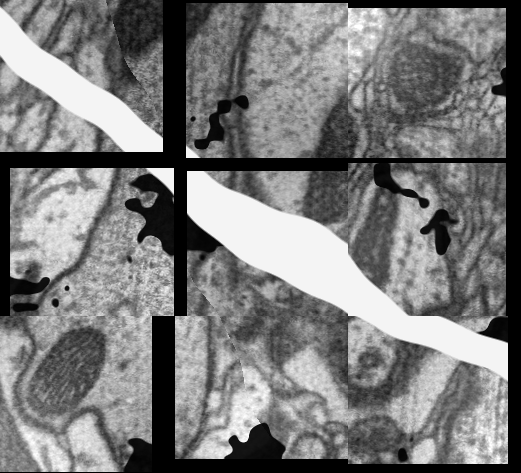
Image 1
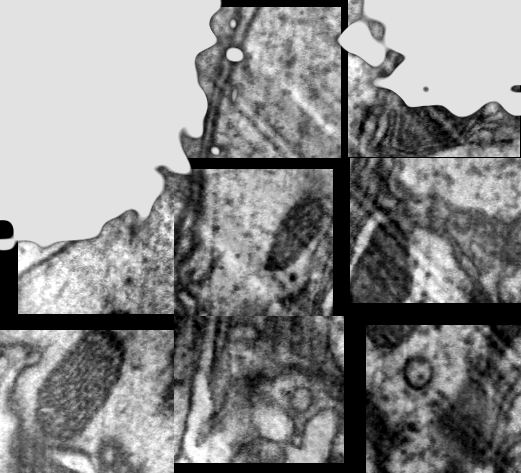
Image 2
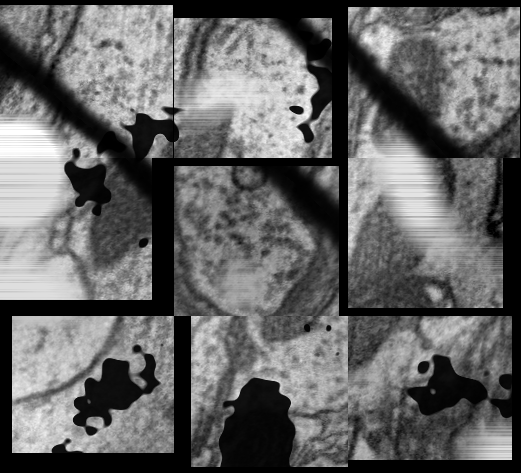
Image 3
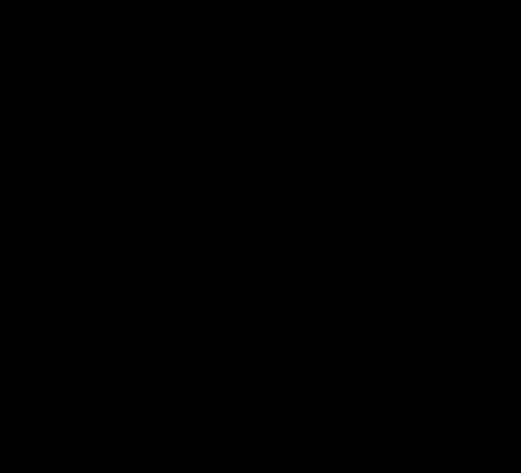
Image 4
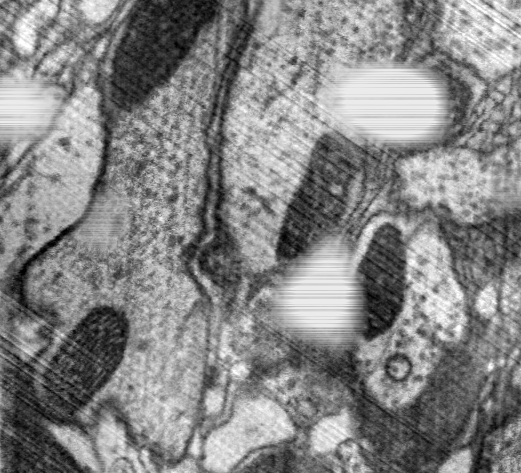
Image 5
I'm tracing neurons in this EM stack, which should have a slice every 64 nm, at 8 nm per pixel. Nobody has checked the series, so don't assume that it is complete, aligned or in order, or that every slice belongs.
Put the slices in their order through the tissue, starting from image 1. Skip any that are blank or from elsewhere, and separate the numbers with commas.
1, 5, 2, 3

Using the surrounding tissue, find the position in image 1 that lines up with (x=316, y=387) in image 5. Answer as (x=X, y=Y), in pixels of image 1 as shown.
(x=302, y=373)

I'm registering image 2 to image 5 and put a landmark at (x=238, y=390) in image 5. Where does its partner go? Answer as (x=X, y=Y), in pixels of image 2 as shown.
(x=234, y=380)

